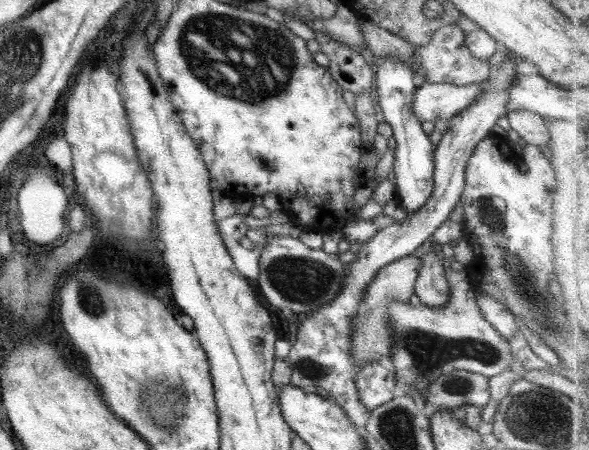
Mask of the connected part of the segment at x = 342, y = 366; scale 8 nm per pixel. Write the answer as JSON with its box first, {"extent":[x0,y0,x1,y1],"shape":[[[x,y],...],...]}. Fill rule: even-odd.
{"extent":[284,53,516,431],"shape":[[[508,53],[506,59],[498,66],[498,68],[491,69],[492,73],[481,84],[481,90],[483,92],[477,97],[477,100],[467,108],[464,108],[460,113],[457,113],[452,119],[448,120],[450,123],[449,129],[442,134],[435,144],[435,150],[433,153],[433,180],[434,188],[432,194],[426,202],[413,213],[404,214],[401,220],[395,221],[391,226],[382,228],[368,239],[363,244],[354,257],[354,260],[346,266],[346,276],[342,278],[342,286],[338,288],[338,294],[330,300],[330,304],[318,308],[316,312],[311,312],[308,316],[300,322],[298,330],[296,330],[295,342],[291,345],[288,354],[284,360],[286,364],[290,366],[290,378],[289,384],[295,388],[308,390],[322,388],[328,392],[328,399],[336,403],[350,420],[350,423],[354,425],[359,431],[363,431],[368,421],[368,415],[370,412],[366,412],[366,408],[360,404],[358,400],[358,390],[354,385],[355,374],[357,372],[357,366],[352,358],[352,352],[350,352],[350,335],[352,335],[352,317],[356,315],[358,305],[362,303],[364,299],[364,289],[366,285],[372,281],[373,276],[378,273],[380,268],[386,264],[398,258],[406,257],[408,255],[415,255],[422,251],[426,246],[427,241],[432,239],[432,235],[443,224],[444,220],[448,219],[448,214],[452,212],[456,203],[459,202],[460,194],[464,188],[463,175],[467,164],[467,159],[474,151],[474,144],[478,143],[482,138],[487,135],[491,135],[491,128],[496,125],[496,120],[500,116],[506,116],[505,105],[507,102],[507,91],[511,86],[514,77],[516,77],[516,62],[514,54]]]}

